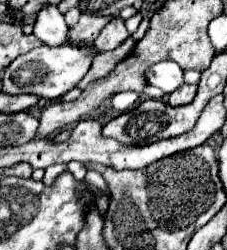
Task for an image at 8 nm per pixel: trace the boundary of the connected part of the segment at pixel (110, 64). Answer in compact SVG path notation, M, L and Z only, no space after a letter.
M127 39L127 41L125 41L123 45L119 45L117 49L111 49L111 51L107 51L107 53L97 53L97 57L93 59L91 69L87 71L85 79L81 79L81 83L79 83L77 87L79 87L79 89L85 89L91 81L109 75L109 71L115 69L115 65L117 65L121 59L125 59L125 57L129 55L129 49L131 49L133 45L135 45L135 41Z

